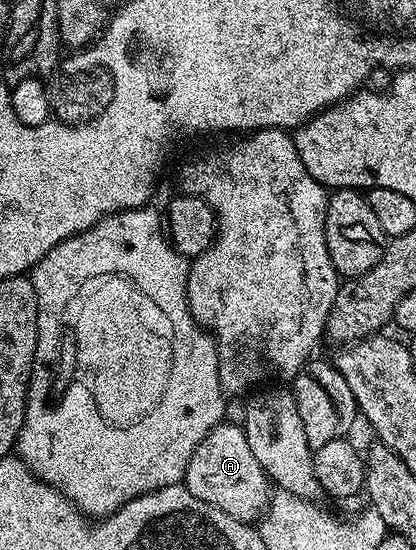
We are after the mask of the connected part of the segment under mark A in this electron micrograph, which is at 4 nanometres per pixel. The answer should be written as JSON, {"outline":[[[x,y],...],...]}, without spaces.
{"outline":[[[226,420],[214,426],[209,436],[197,444],[187,465],[185,485],[189,493],[197,496],[197,500],[213,508],[221,508],[225,516],[233,516],[248,524],[254,523],[266,511],[269,501],[267,473],[261,464],[257,464],[257,456],[253,456],[249,449],[249,440],[242,425]]]}

